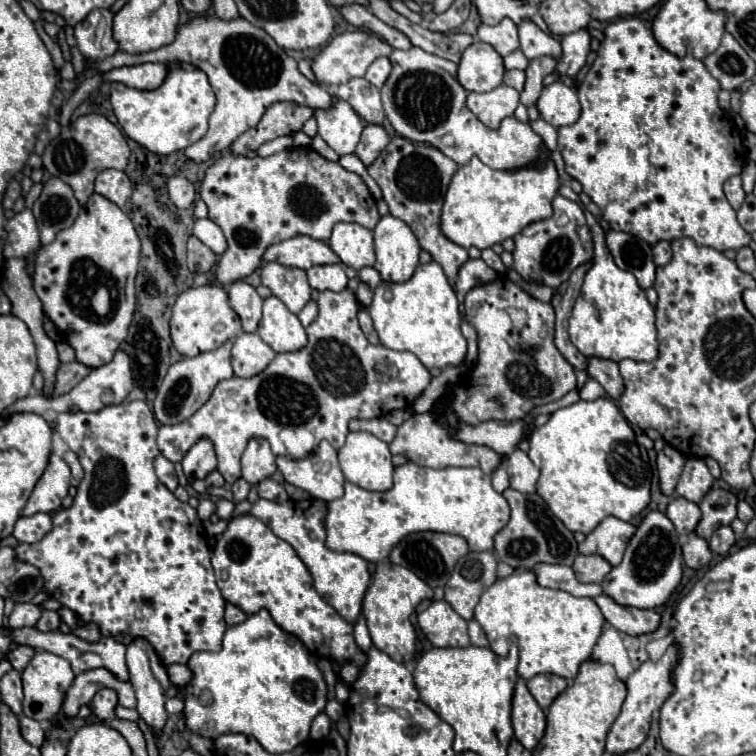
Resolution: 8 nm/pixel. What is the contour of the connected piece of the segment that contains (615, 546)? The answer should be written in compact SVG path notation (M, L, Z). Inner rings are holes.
M609 515L579 545L579 553L601 555L611 565L619 565L619 561L623 559L625 547L629 543L629 539L635 535L635 531L637 531L635 525Z

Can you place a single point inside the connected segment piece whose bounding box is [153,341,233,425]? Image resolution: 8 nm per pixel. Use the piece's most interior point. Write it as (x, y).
(188, 384)

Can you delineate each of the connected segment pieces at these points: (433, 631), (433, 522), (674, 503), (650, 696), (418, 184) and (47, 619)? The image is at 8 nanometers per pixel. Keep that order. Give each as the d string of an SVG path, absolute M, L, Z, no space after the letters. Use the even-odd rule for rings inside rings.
M445 599L431 601L431 605L419 613L417 621L433 647L435 645L459 645L459 647L469 645L467 621L459 617Z
M411 461L394 470L393 487L389 491L365 491L353 483L345 483L345 495L327 503L327 547L333 551L355 553L367 561L383 561L389 551L407 535L415 531L439 531L455 533L467 539L471 551L487 551L493 545L493 537L503 525L507 525L509 505L501 493L491 487L491 477L479 467L445 467L429 469Z
M675 497L675 499L671 499L665 515L673 521L677 535L683 539L695 531L695 525L701 519L701 509L697 503L691 503L683 497Z
M671 643L667 647L667 651L661 655L659 661L645 661L639 669L635 669L625 685L627 685L627 697L623 701L623 707L621 707L621 713L619 717L615 719L609 735L607 735L607 751L611 755L621 755L625 751L631 751L631 749L637 749L641 743L643 743L643 737L647 737L647 729L651 725L651 713L653 709L659 709L663 705L663 701L667 701L667 697L673 693L675 685L673 685L673 669L679 661L679 651L677 651L677 645Z
M393 137L387 149L367 167L369 175L377 181L377 185L383 191L383 199L389 205L389 211L393 217L399 217L411 225L413 233L419 239L419 245L431 253L431 257L443 267L445 275L449 277L449 283L455 287L457 271L459 267L469 259L467 249L453 243L447 239L439 225L441 225L441 207L443 207L443 197L447 193L447 187L451 183L451 177L459 165L443 155L439 149L427 145L427 143L413 143L405 137Z
M43 611L41 619L37 621L37 629L47 633L47 631L59 631L59 625L61 625L61 617L57 611Z

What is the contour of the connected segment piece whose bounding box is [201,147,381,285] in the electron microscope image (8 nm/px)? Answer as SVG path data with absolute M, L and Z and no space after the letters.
M291 147L271 157L233 157L223 153L205 173L201 183L201 197L209 207L209 219L223 229L229 243L217 265L217 281L221 285L249 277L259 267L263 249L267 249L271 243L279 243L297 235L309 235L317 241L327 241L331 237L333 225L339 221L351 221L363 225L365 229L373 229L381 219L375 199L371 197L363 179L357 173L343 169L339 163L321 157L311 147Z

